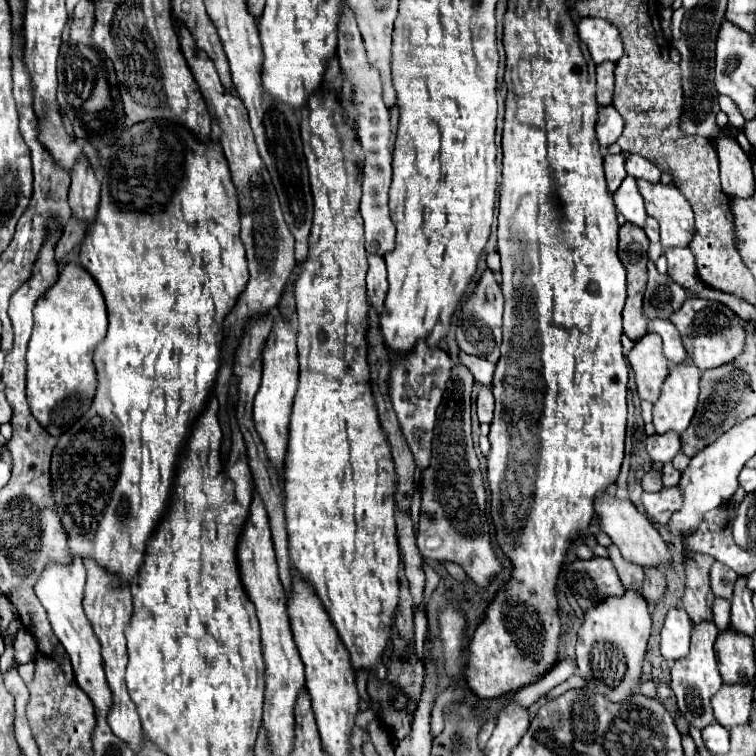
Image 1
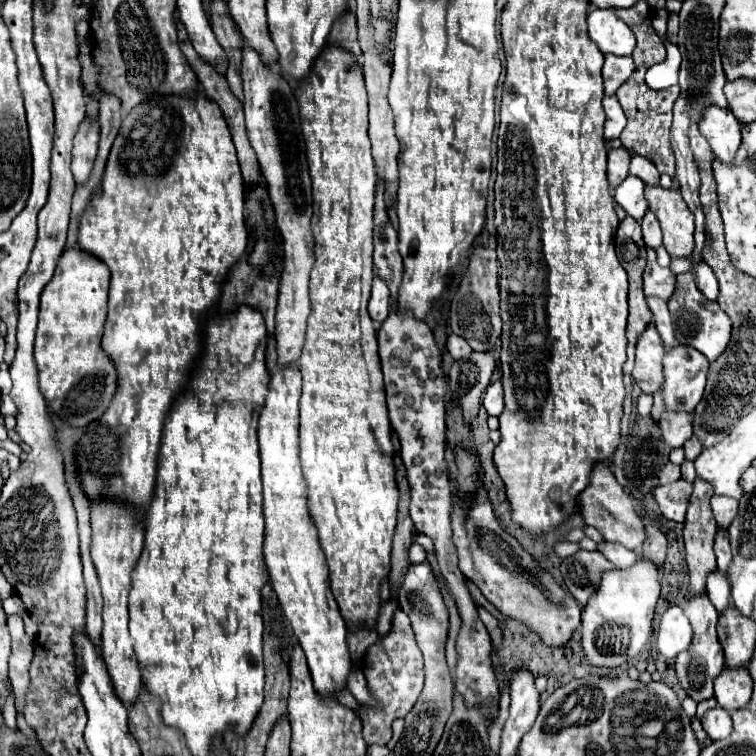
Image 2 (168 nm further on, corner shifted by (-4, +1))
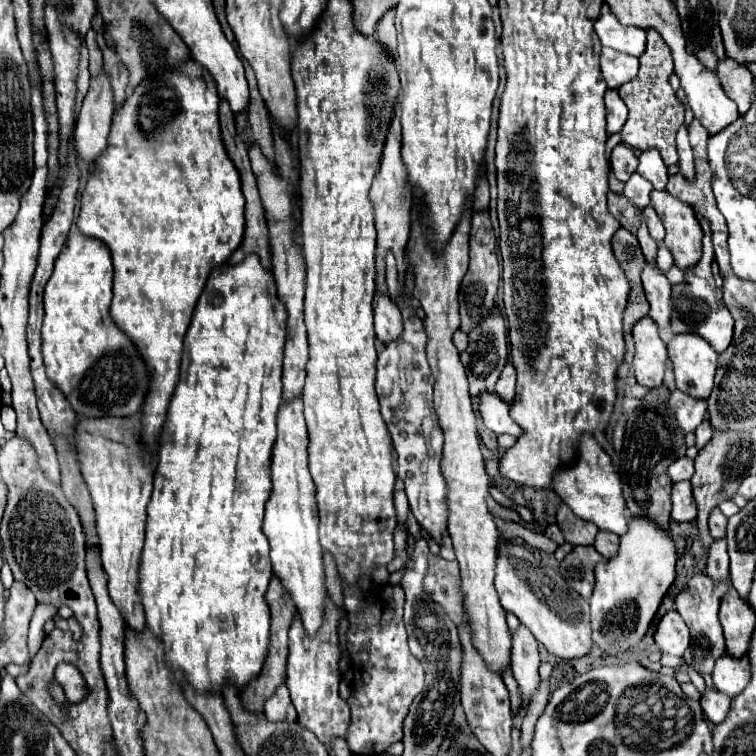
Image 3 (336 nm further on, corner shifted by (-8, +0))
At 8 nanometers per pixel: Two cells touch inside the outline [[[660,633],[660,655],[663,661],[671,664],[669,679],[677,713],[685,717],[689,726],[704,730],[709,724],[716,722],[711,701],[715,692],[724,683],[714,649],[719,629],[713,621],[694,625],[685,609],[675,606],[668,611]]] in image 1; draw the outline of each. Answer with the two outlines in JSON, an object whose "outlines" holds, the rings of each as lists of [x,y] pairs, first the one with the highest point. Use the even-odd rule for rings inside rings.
{"outlines":[[[[675,606],[668,611],[660,630],[659,650],[663,661],[671,664],[688,655],[693,627],[684,608]]],[[[713,621],[694,625],[688,655],[669,665],[670,687],[674,692],[677,713],[685,717],[689,726],[692,725],[700,730],[704,730],[709,724],[716,722],[711,701],[715,692],[724,683],[714,649],[714,643],[719,633],[719,629]]]]}

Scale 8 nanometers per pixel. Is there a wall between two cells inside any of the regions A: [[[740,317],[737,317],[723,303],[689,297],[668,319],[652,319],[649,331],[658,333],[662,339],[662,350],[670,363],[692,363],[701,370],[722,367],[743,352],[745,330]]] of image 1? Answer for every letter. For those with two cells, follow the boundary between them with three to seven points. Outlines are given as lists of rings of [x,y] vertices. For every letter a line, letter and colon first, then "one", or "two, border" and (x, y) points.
A: two, border (670, 319), (680, 341), (691, 362)

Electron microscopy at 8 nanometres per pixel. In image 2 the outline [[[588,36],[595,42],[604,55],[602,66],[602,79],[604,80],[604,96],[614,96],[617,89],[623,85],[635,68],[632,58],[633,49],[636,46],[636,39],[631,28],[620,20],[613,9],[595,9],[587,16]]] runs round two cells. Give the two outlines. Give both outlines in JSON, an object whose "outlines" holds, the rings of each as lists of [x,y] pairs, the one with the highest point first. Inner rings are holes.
{"outlines":[[[[595,9],[587,16],[588,36],[595,42],[604,54],[616,54],[616,56],[632,56],[636,46],[636,39],[631,28],[620,20],[613,9]]],[[[604,54],[602,79],[604,80],[604,96],[614,96],[635,68],[632,56],[616,56]]]]}

